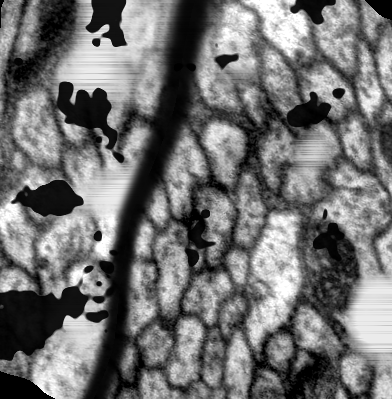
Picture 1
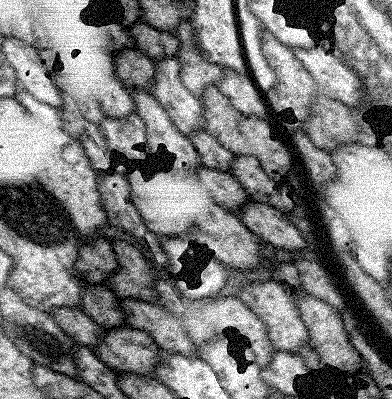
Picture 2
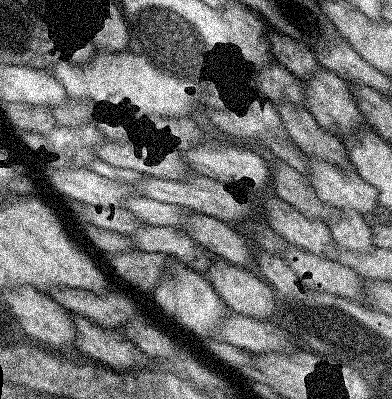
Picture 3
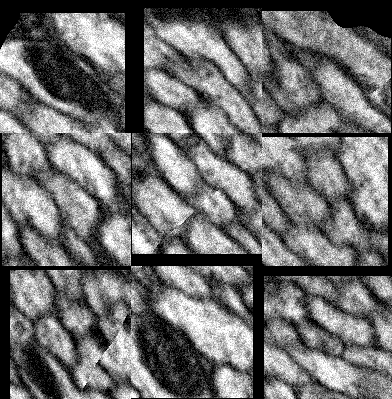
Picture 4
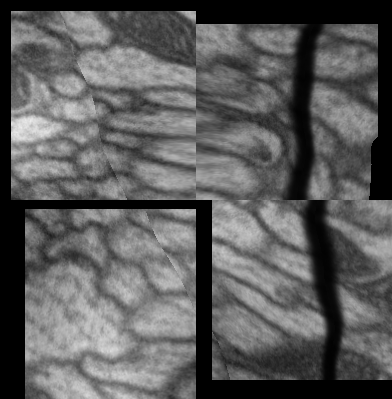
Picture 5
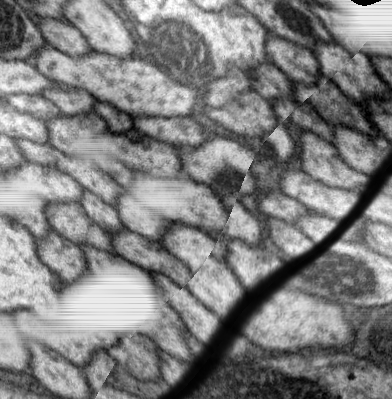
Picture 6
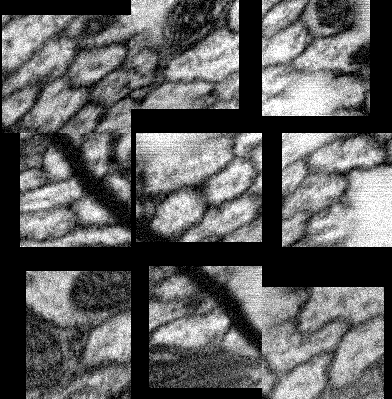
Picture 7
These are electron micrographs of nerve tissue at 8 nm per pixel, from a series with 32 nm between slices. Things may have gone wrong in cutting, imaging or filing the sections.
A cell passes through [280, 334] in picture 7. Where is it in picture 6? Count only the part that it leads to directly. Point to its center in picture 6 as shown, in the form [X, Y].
[77, 342]

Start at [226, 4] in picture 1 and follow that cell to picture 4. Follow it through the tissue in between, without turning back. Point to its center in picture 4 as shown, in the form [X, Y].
[32, 205]

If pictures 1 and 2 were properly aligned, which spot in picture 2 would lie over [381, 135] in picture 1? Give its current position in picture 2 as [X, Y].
[67, 351]

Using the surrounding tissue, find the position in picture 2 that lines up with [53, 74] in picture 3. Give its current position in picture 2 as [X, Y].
[23, 87]

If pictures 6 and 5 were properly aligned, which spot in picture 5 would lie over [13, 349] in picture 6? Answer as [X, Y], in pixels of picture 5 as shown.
[81, 394]

